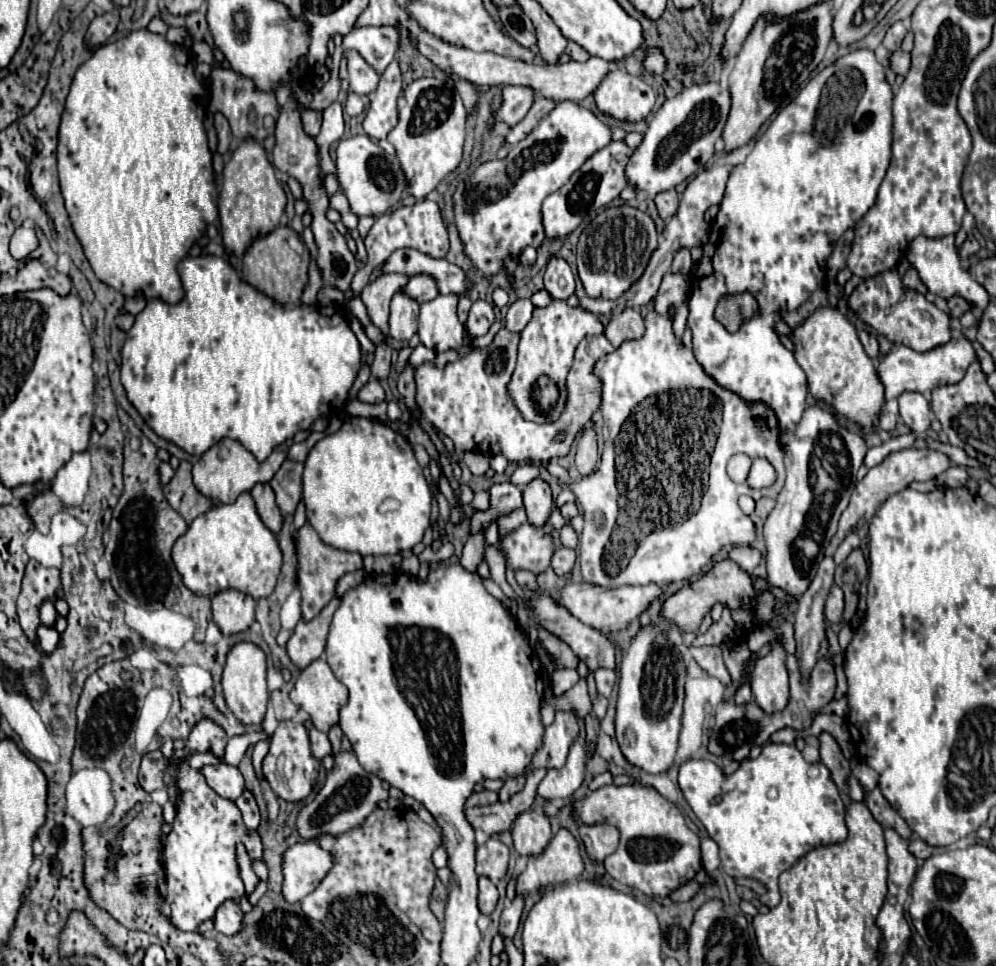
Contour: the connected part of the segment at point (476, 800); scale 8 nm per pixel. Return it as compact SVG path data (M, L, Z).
M483 790L473 793L466 802L466 807L492 805L498 801L498 792Z

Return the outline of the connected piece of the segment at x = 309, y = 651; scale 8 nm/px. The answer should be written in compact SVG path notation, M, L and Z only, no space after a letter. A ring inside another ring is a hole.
M334 597L318 617L314 617L312 621L300 621L294 627L294 633L286 643L286 651L290 661L298 669L308 667L312 661L322 657L326 649L328 627L332 623L332 615L338 609L338 605L340 605L340 597Z

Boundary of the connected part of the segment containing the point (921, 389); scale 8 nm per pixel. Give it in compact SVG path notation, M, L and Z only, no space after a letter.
M964 336L952 337L948 343L938 345L926 353L918 353L910 347L894 347L886 357L880 359L878 375L886 389L886 399L894 399L902 391L918 391L918 393L928 395L932 389L940 385L958 383L964 377L966 367L974 361L976 361L976 351L972 343Z

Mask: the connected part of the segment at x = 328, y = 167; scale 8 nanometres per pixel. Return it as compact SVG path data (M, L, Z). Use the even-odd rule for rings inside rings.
M336 101L322 111L322 129L316 137L316 145L320 147L320 165L324 173L334 173L334 161L328 155L328 147L332 141L342 139L344 135L344 113L342 105Z

